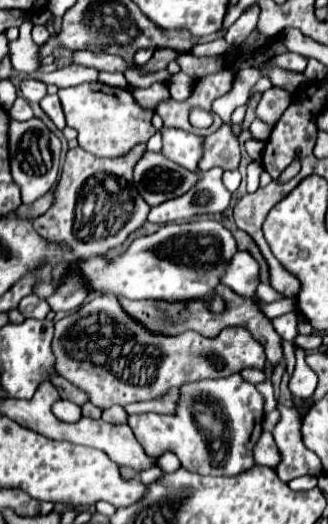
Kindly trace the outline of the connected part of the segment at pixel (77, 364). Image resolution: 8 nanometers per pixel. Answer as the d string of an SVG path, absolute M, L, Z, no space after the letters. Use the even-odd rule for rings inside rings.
M107 295L93 297L91 303L83 305L73 315L55 321L53 353L57 357L59 375L71 381L75 387L83 389L89 395L89 401L99 409L109 409L111 405L127 405L135 401L153 401L167 395L167 391L173 387L183 387L183 383L193 383L199 379L219 379L239 373L245 367L265 369L267 365L263 343L255 343L245 327L225 327L215 339L205 339L197 331L185 331L175 337L159 335L147 331L147 327L143 327L135 317L127 315L121 305L111 303L111 297Z

